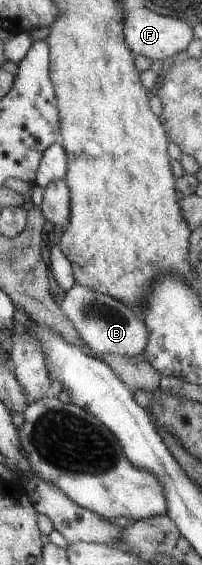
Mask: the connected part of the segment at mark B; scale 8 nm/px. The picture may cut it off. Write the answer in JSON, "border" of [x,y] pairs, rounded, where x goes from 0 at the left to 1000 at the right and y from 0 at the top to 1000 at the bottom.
{"border":[[[366,503],[312,524],[292,547],[361,570],[381,595],[411,612],[470,627],[683,628],[728,609],[728,581],[703,563],[624,536],[540,522],[460,517]]]}

